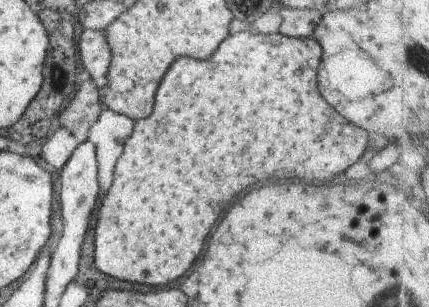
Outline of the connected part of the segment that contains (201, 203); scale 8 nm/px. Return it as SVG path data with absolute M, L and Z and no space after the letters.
M238 32L230 34L222 40L218 50L210 56L206 62L190 60L188 56L180 56L170 64L166 70L166 76L162 76L158 90L154 94L154 108L150 116L138 119L133 124L132 132L125 140L121 153L115 162L112 175L112 184L108 187L106 194L102 196L100 208L96 216L94 228L94 264L100 272L104 272L110 278L122 280L122 282L138 282L146 286L164 286L178 276L182 276L194 258L202 252L204 240L210 232L210 226L214 226L220 212L248 186L256 182L264 182L268 178L302 178L302 180L335 180L342 176L348 166L352 166L360 158L360 154L366 148L366 132L362 128L352 126L344 118L340 118L318 94L316 90L316 68L320 64L320 46L310 38L288 38L282 34L248 34Z

